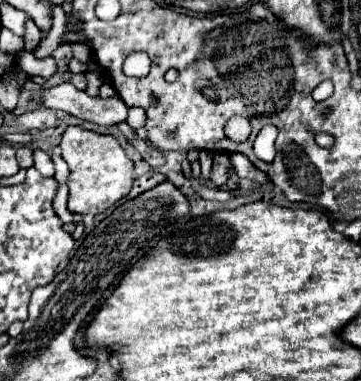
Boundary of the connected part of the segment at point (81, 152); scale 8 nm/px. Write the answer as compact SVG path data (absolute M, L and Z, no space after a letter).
M68 127L62 135L60 149L62 159L70 167L68 209L72 213L98 215L130 193L134 181L134 163L112 135L100 135L80 127Z

